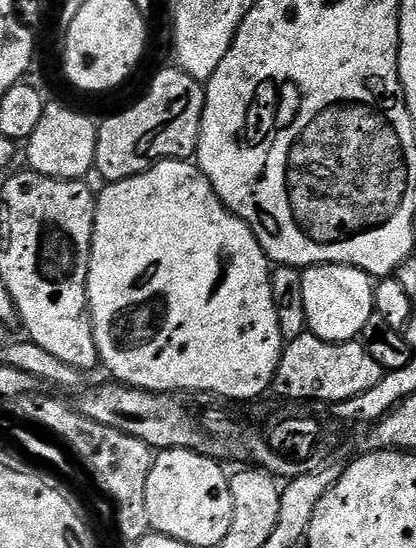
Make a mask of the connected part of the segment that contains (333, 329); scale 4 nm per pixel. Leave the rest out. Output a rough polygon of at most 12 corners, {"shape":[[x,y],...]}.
{"shape":[[303,269],[307,328],[354,341],[375,316],[370,273]]}

